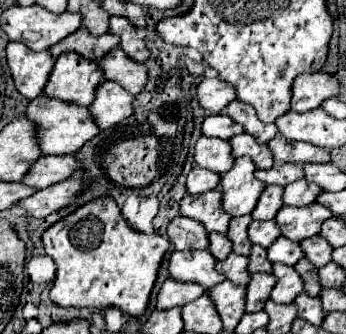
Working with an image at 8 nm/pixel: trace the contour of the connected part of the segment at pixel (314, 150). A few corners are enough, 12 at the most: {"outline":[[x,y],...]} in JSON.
{"outline":[[282,135],[268,141],[276,163],[328,163],[330,151]]}

